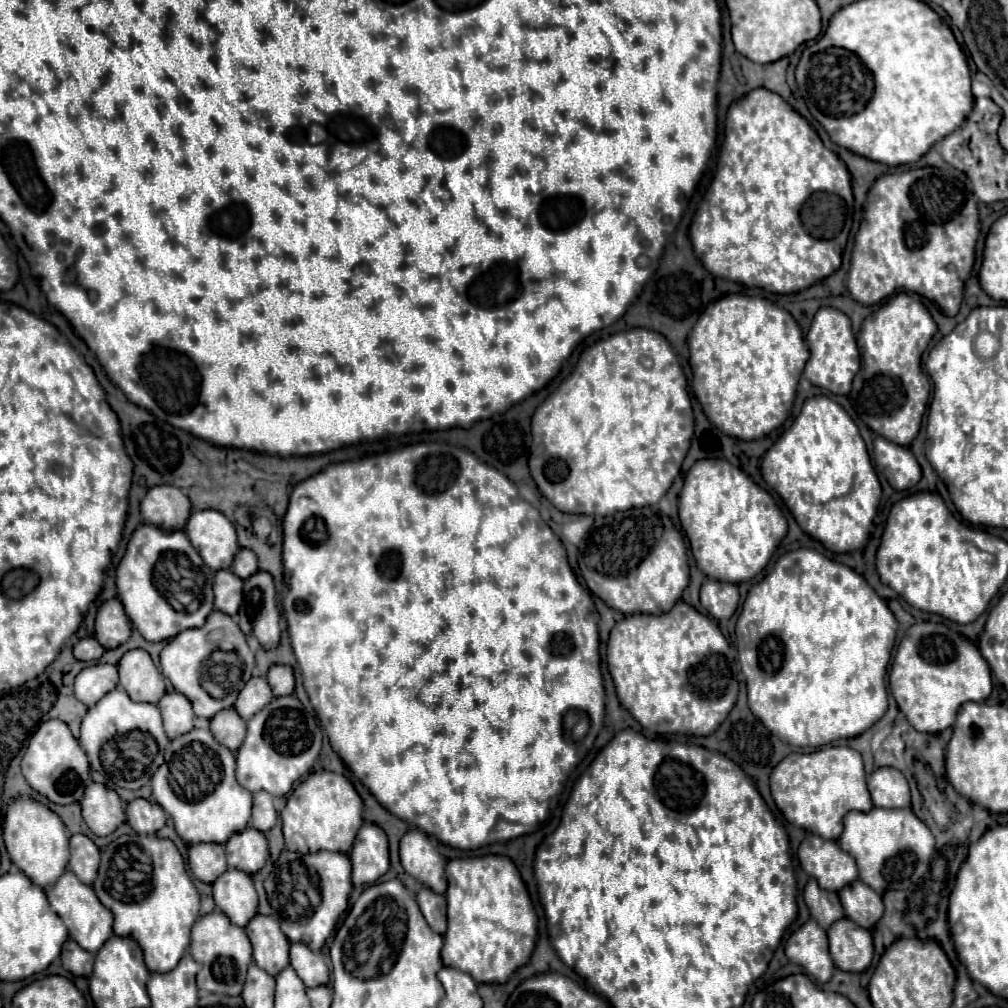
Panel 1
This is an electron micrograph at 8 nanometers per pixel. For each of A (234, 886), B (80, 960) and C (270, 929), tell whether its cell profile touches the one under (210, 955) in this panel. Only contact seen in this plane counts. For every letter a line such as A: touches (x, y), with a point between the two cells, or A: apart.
A: touches (229, 918)
B: apart
C: touches (250, 943)

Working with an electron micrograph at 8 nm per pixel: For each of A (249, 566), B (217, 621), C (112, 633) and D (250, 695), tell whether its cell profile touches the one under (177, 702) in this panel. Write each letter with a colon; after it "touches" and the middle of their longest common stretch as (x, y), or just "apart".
A: apart
B: touches (187, 699)
C: apart
D: apart

